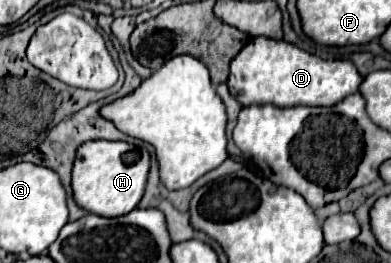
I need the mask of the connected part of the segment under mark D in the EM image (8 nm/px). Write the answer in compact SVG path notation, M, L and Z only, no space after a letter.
M265 36L251 38L243 50L229 64L227 86L231 96L241 106L275 104L289 106L333 106L341 98L359 90L361 76L347 60L321 60L285 40L271 40Z

